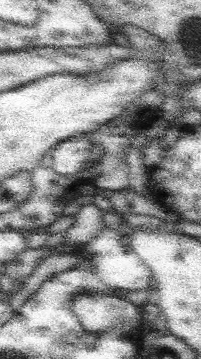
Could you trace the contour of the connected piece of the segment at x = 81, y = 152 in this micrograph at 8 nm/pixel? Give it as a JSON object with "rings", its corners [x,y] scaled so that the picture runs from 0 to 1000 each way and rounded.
{"rings":[[[443,376],[378,379],[313,390],[274,415],[259,415],[264,468],[299,490],[358,490],[418,468],[463,409]]]}

